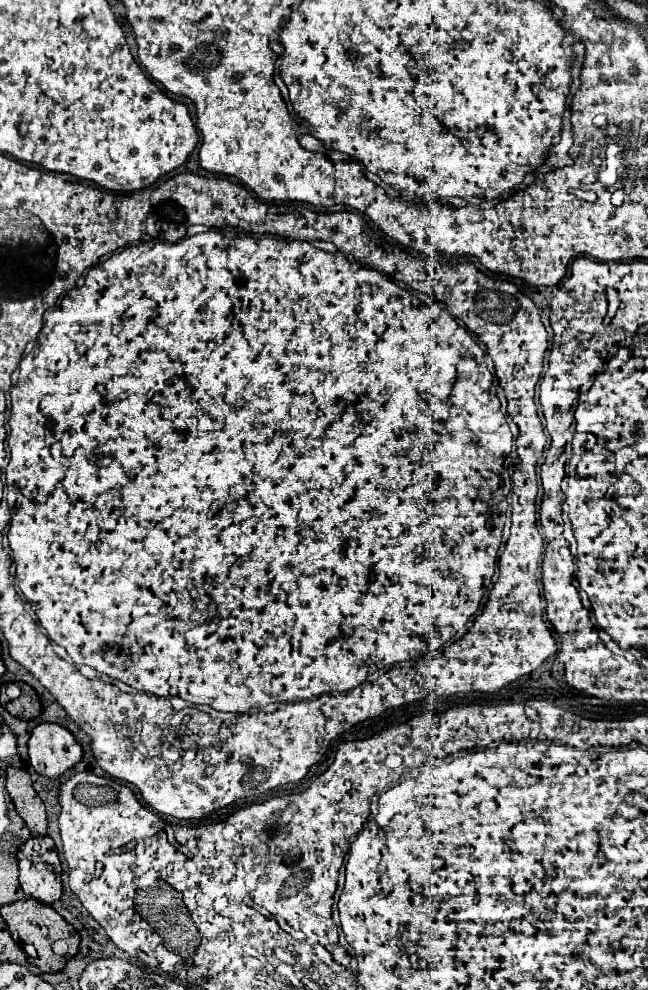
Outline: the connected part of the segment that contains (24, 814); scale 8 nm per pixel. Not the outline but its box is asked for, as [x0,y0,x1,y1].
[5,767,47,835]

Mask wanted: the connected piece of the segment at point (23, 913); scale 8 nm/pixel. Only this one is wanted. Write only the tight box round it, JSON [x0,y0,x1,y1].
[1,897,79,973]

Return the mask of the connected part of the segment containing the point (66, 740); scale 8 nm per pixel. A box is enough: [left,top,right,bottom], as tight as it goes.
[27,723,83,777]

